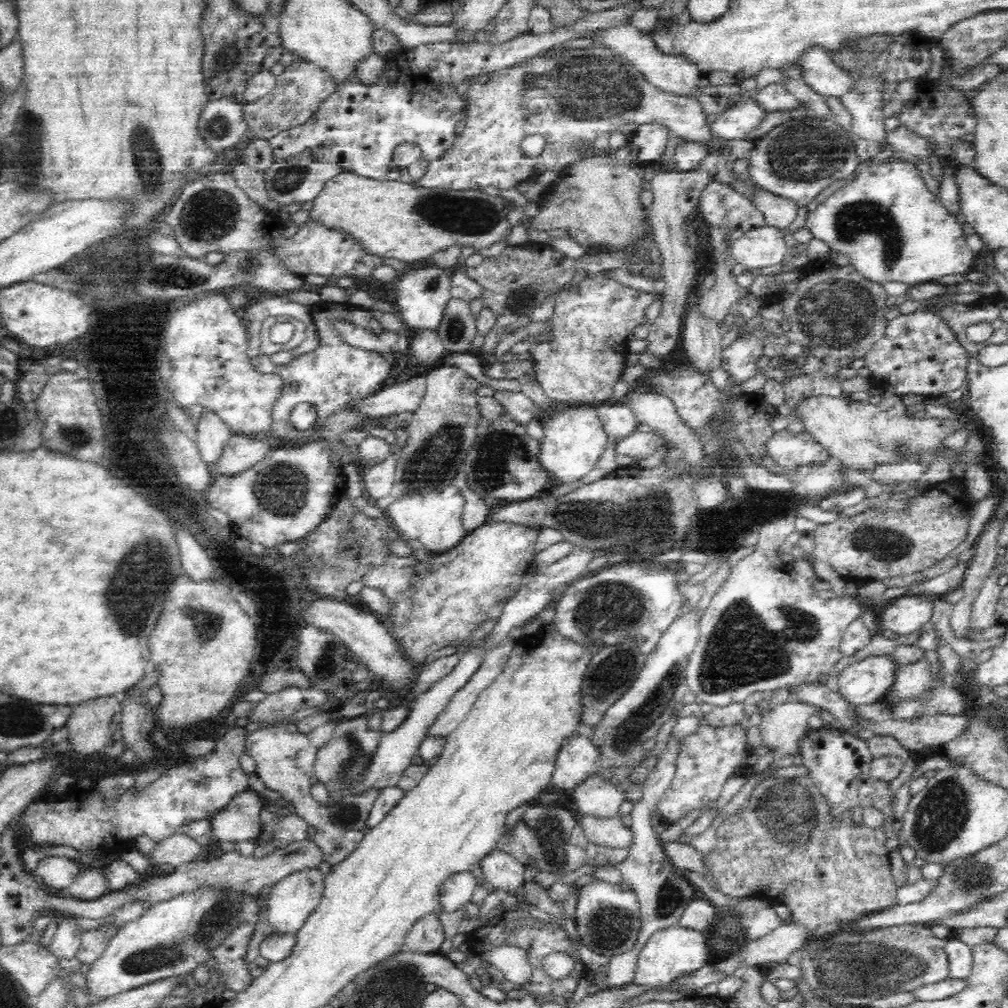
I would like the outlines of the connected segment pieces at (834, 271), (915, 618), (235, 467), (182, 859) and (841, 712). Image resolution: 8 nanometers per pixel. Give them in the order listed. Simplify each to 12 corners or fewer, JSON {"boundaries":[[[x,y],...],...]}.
{"boundaries":[[[850,264],[800,278],[783,334],[828,372],[884,336],[888,298]],[[928,595],[886,603],[880,629],[905,634],[934,612]],[[234,433],[214,466],[236,476],[262,460],[266,441]],[[181,829],[157,842],[155,863],[198,860],[202,844]],[[826,682],[789,687],[789,700],[823,706],[849,726],[847,702]]]}

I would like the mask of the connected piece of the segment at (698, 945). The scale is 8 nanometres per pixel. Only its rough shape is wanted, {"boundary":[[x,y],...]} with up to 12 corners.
{"boundary":[[656,928],[636,950],[636,982],[666,983],[707,965],[699,929]]}

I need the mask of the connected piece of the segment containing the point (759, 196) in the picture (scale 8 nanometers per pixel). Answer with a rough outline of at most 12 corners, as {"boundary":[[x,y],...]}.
{"boundary":[[759,189],[755,205],[766,224],[786,230],[798,216],[788,199]]}

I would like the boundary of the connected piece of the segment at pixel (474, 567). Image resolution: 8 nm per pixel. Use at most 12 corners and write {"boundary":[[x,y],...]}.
{"boundary":[[481,525],[358,580],[422,662],[498,618],[540,529]]}

